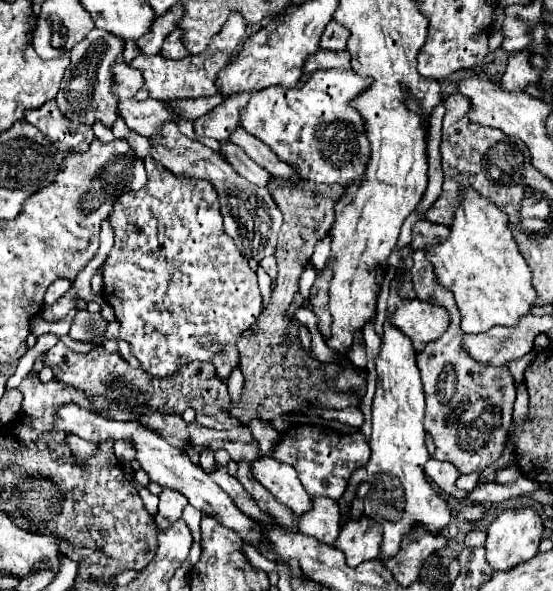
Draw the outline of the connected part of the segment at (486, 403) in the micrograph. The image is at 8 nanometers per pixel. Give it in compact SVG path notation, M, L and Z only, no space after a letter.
M421 249L413 253L413 285L421 301L441 305L449 311L449 329L437 339L431 341L423 351L417 353L417 367L425 391L425 421L423 427L431 433L435 441L435 459L453 463L461 473L473 473L487 469L495 459L501 457L501 451L507 443L507 431L513 419L515 403L515 383L507 367L477 365L461 349L461 316L453 294L441 289L435 283L433 269Z

